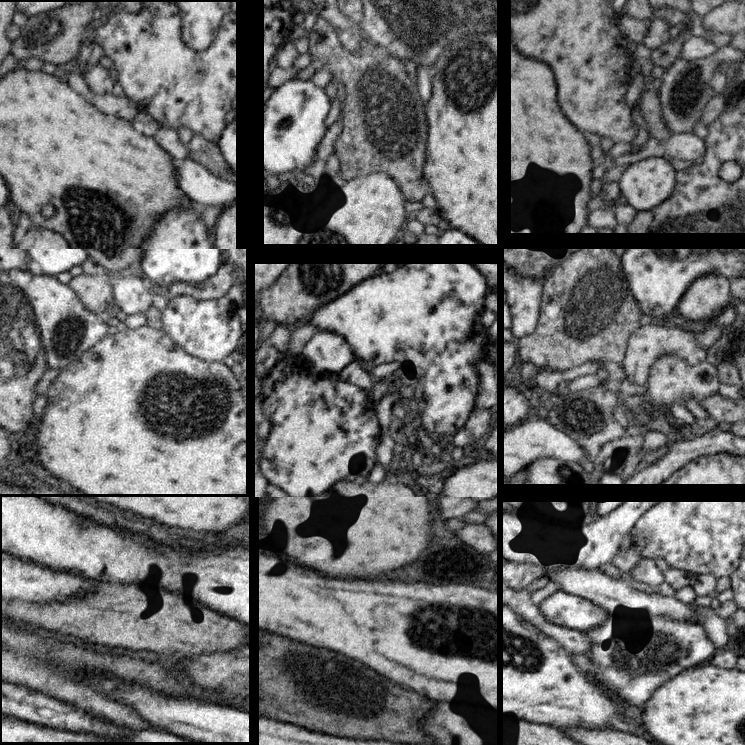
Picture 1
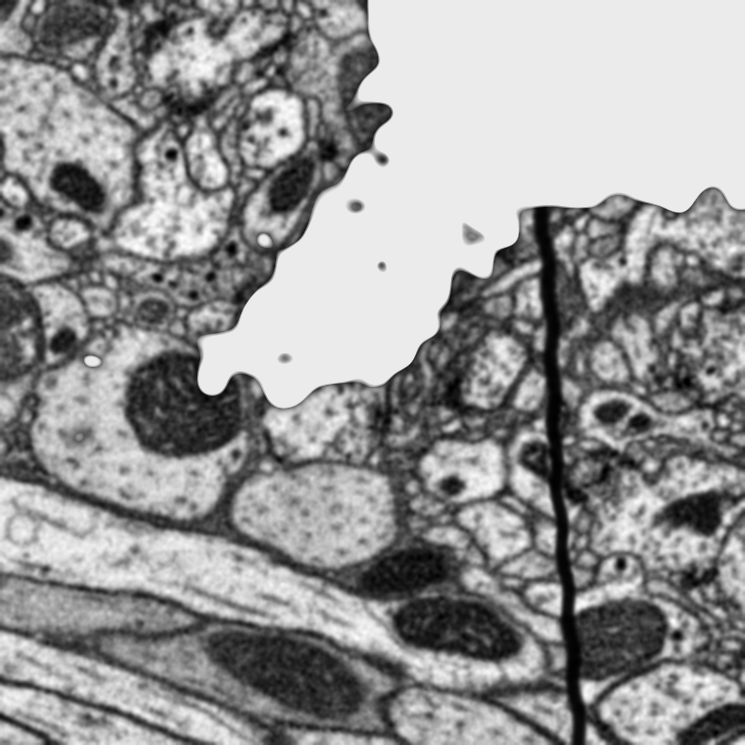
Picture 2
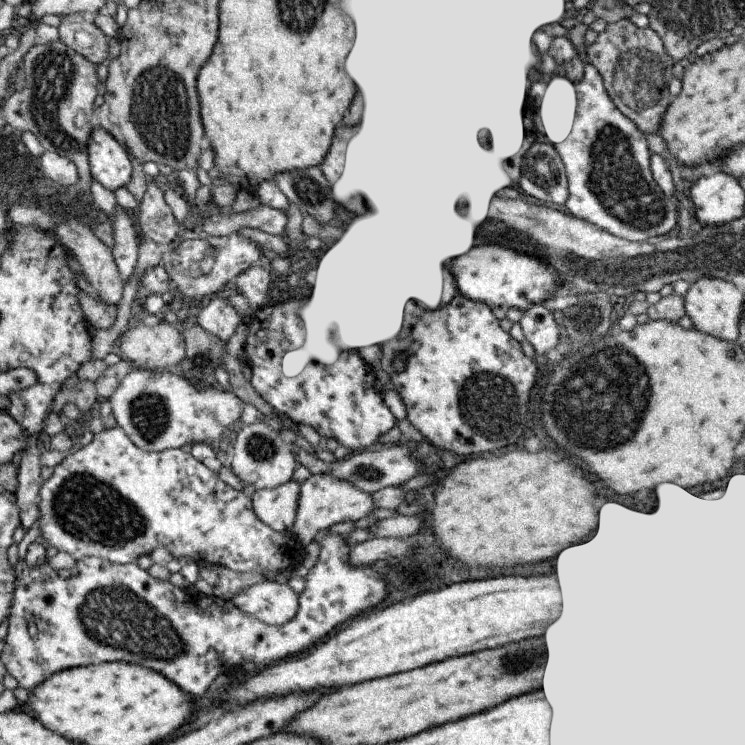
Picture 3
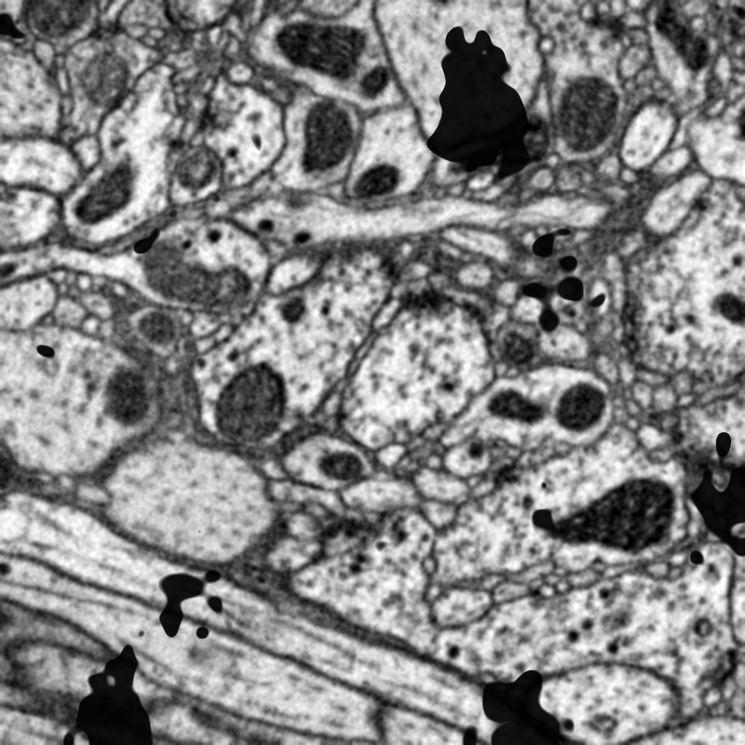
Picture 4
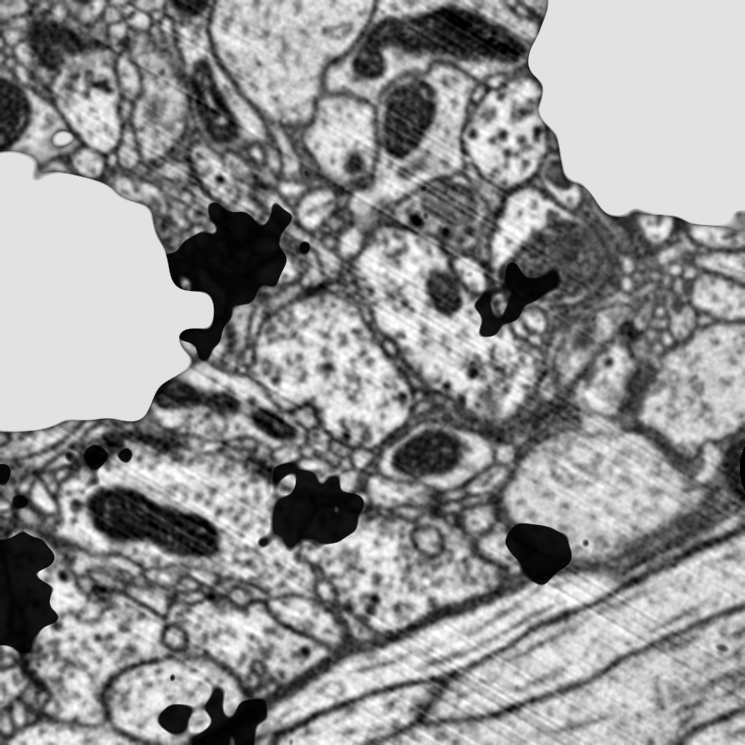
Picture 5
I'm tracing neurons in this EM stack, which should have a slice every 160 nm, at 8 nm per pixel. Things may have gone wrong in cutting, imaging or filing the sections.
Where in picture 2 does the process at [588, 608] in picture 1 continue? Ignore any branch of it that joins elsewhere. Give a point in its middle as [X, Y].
[557, 599]

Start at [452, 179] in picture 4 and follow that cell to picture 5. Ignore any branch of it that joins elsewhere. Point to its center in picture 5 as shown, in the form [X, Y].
[227, 122]

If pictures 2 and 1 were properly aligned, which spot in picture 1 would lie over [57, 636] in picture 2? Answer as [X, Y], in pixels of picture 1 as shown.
[55, 633]

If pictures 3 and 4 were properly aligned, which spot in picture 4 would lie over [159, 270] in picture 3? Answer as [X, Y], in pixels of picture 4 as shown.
[585, 270]

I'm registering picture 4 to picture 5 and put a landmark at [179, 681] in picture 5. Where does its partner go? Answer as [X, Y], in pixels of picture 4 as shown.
[565, 681]

